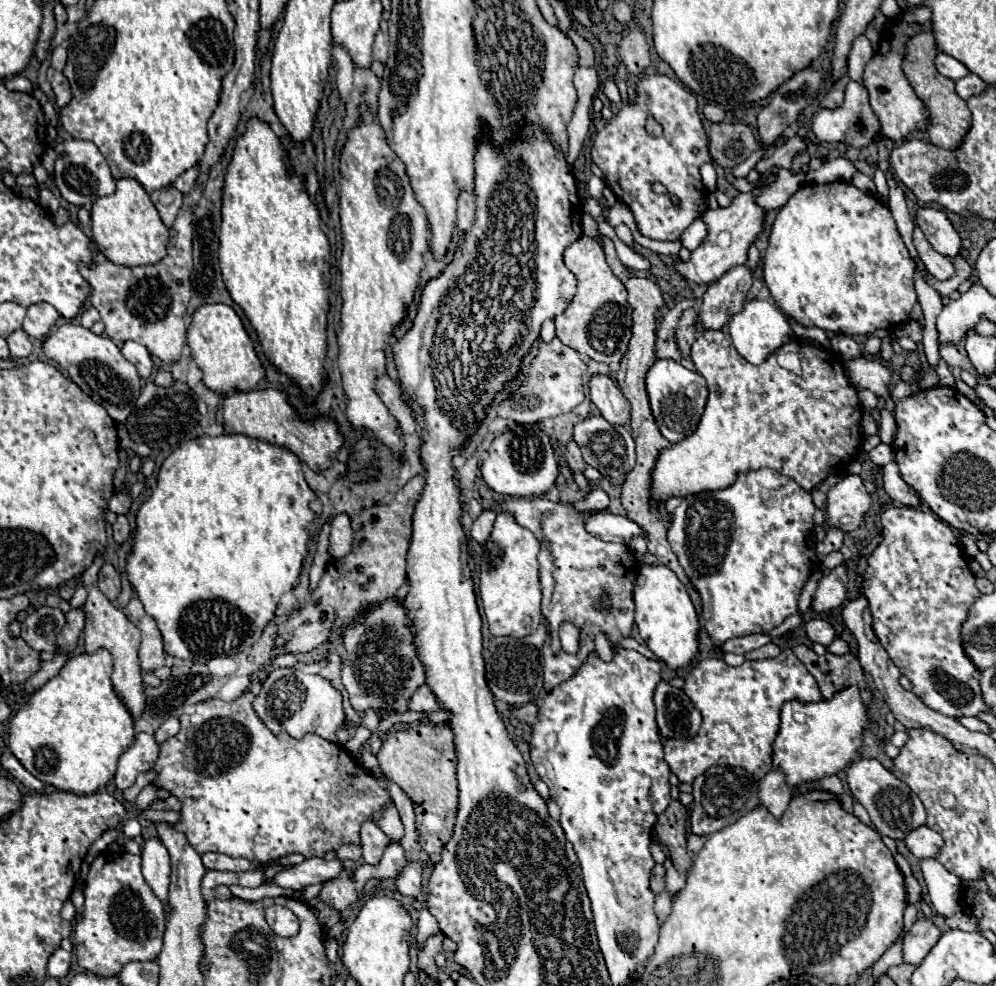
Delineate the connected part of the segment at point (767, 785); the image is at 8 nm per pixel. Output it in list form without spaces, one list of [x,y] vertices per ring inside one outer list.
[[[772,768],[760,780],[760,804],[766,806],[776,818],[780,818],[788,808],[790,800],[792,800],[792,788],[786,784],[784,772],[780,768]]]

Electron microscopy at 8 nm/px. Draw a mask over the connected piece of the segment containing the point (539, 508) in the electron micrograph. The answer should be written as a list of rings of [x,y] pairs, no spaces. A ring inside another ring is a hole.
[[[518,498],[500,502],[500,506],[514,514],[516,522],[532,530],[534,536],[544,544],[538,560],[542,582],[542,616],[548,624],[548,636],[542,648],[544,694],[550,694],[560,682],[570,680],[586,662],[586,656],[594,652],[596,634],[606,634],[614,652],[618,650],[620,640],[632,634],[632,588],[638,576],[638,562],[626,544],[604,542],[586,532],[586,518],[594,512],[578,512],[572,504],[552,502],[548,498]],[[550,618],[574,618],[574,624],[582,628],[582,644],[578,654],[570,656],[562,650],[558,630],[548,622]]]

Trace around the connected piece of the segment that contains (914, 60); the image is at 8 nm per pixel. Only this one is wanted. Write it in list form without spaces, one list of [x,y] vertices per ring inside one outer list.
[[[922,32],[922,34],[914,36],[908,42],[908,56],[904,58],[904,74],[910,80],[914,92],[930,108],[930,124],[928,124],[930,142],[934,146],[950,150],[950,148],[958,148],[958,144],[962,144],[962,136],[966,136],[966,132],[970,130],[972,116],[970,116],[966,102],[956,94],[954,82],[936,70],[936,66],[934,66],[936,54],[938,54],[938,48],[936,48],[936,38],[932,32]]]

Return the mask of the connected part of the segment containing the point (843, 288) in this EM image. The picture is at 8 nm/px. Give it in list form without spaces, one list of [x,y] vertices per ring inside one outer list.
[[[838,182],[824,188],[804,184],[798,188],[774,220],[762,262],[764,282],[774,302],[788,318],[802,326],[818,326],[826,332],[848,336],[872,334],[880,328],[892,330],[906,322],[916,304],[912,284],[916,264],[904,246],[892,212],[872,194],[860,192],[850,182]]]

